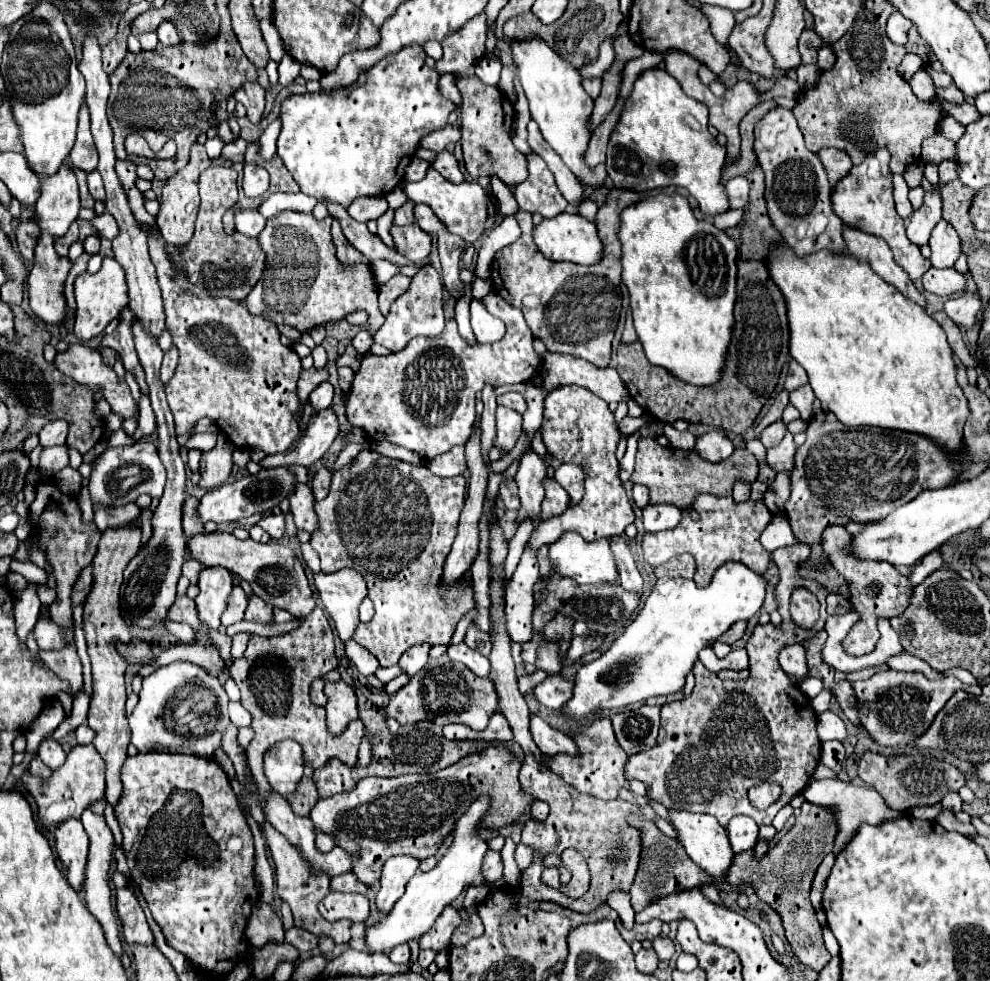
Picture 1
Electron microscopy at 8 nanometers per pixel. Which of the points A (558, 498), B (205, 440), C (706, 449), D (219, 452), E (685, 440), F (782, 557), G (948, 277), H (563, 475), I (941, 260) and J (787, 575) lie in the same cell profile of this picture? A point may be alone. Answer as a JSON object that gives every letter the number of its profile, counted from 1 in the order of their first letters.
{"A":1,"B":2,"C":3,"D":4,"E":5,"F":6,"G":7,"H":8,"I":9,"J":6}

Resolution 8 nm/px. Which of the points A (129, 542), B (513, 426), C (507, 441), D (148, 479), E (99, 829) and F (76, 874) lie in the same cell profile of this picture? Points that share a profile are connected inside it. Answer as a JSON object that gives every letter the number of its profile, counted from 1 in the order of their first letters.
{"A":1,"B":2,"C":2,"D":3,"E":4,"F":5}

